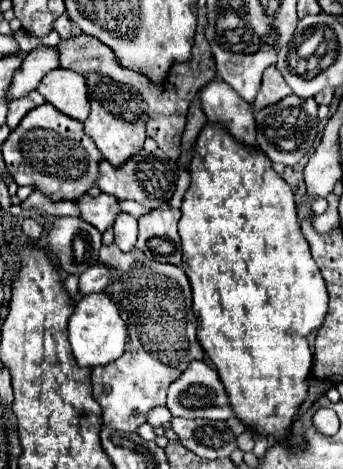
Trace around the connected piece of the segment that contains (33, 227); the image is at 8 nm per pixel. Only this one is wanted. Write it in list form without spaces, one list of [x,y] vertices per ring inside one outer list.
[[[24,220],[22,222],[22,230],[26,236],[30,236],[32,240],[38,240],[40,234],[42,234],[42,226],[36,222],[36,220]]]

